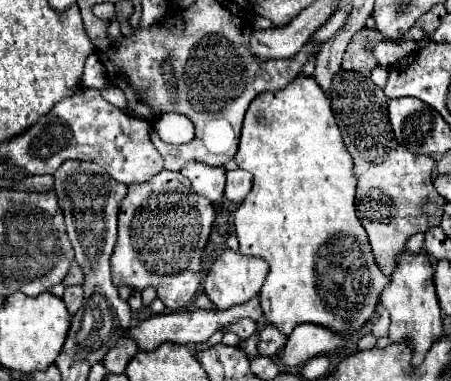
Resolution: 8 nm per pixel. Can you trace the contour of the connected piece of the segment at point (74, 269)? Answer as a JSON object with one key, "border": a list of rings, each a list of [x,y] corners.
{"border":[[[74,260],[72,262],[72,266],[70,266],[70,270],[68,270],[68,274],[64,276],[64,280],[62,280],[66,286],[70,286],[70,284],[82,284],[84,282],[84,274],[82,274],[82,270],[80,270],[80,264]]]}

